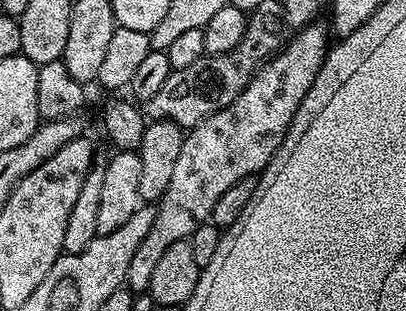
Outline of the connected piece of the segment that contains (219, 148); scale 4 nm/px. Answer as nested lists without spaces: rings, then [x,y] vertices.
[[[310,23],[298,31],[278,53],[273,54],[254,73],[247,87],[223,111],[215,111],[207,119],[185,133],[179,159],[171,174],[167,191],[156,202],[155,223],[139,243],[139,251],[127,267],[125,285],[130,293],[141,295],[151,283],[151,275],[171,243],[186,240],[213,216],[218,199],[239,179],[257,177],[271,163],[285,137],[290,136],[291,126],[298,120],[297,112],[305,105],[307,91],[315,83],[315,75],[323,67],[331,48],[331,33],[321,23]]]

